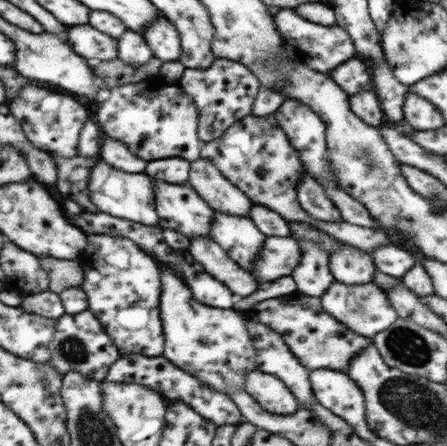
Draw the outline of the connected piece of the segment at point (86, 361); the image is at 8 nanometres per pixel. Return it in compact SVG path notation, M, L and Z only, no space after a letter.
M89 309L77 314L65 313L56 319L53 338L50 338L47 351L48 356L44 361L48 361L63 377L67 372L75 371L85 379L98 381L100 384L105 381L110 366L121 355L113 339Z

